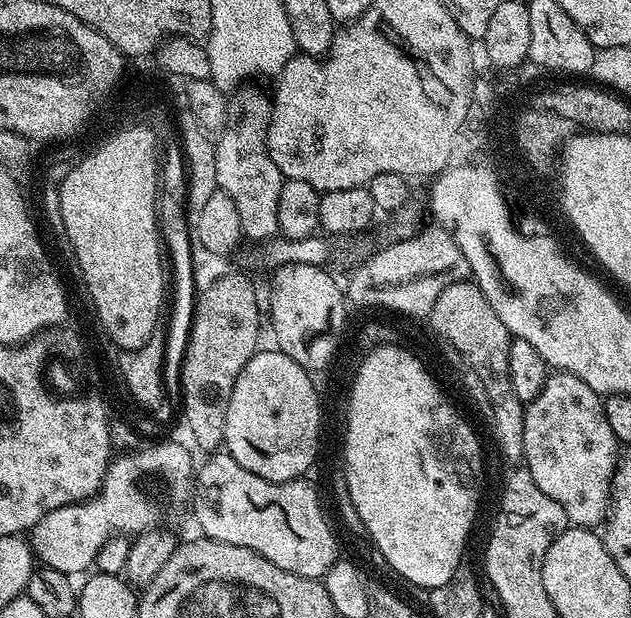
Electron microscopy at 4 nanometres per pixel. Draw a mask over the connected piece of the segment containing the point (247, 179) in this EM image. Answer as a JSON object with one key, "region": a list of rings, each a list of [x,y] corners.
{"region":[[[240,85],[227,96],[228,123],[215,140],[218,188],[230,196],[238,209],[244,235],[252,241],[273,238],[279,232],[278,197],[284,174],[268,152],[268,126],[272,120],[272,99],[260,87]]]}

